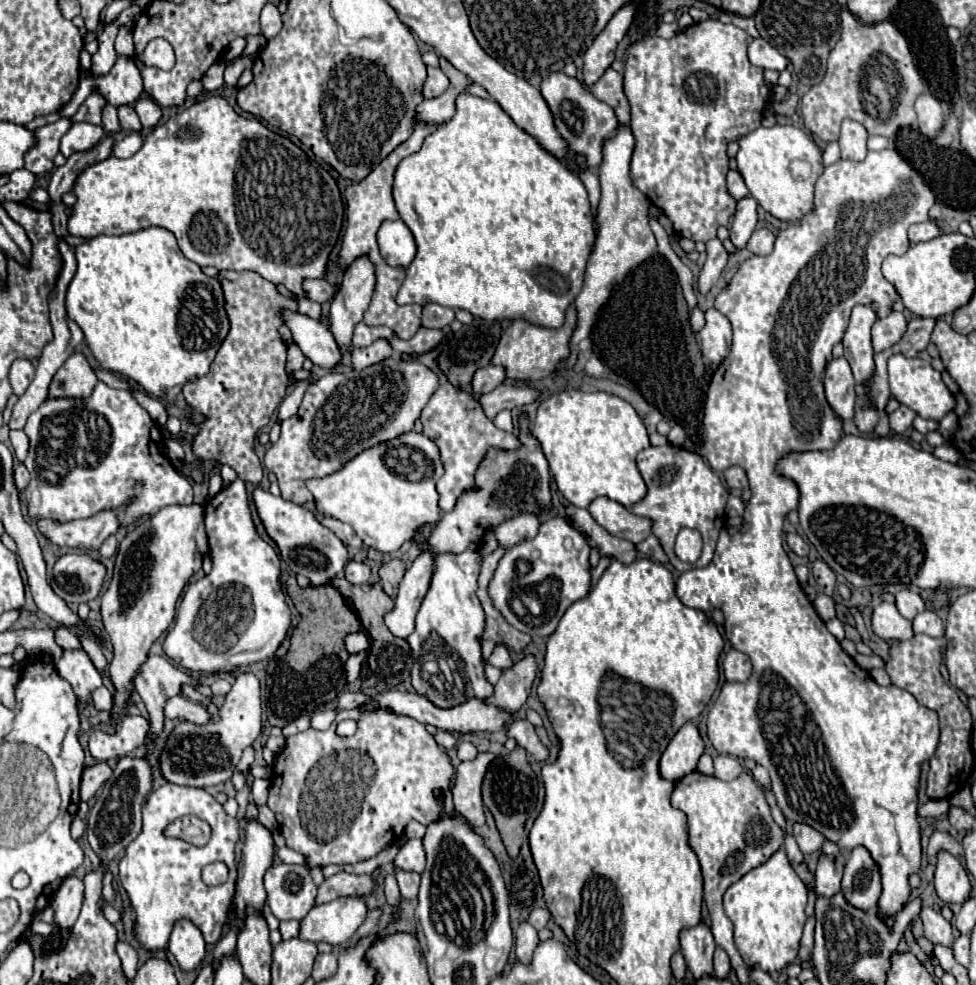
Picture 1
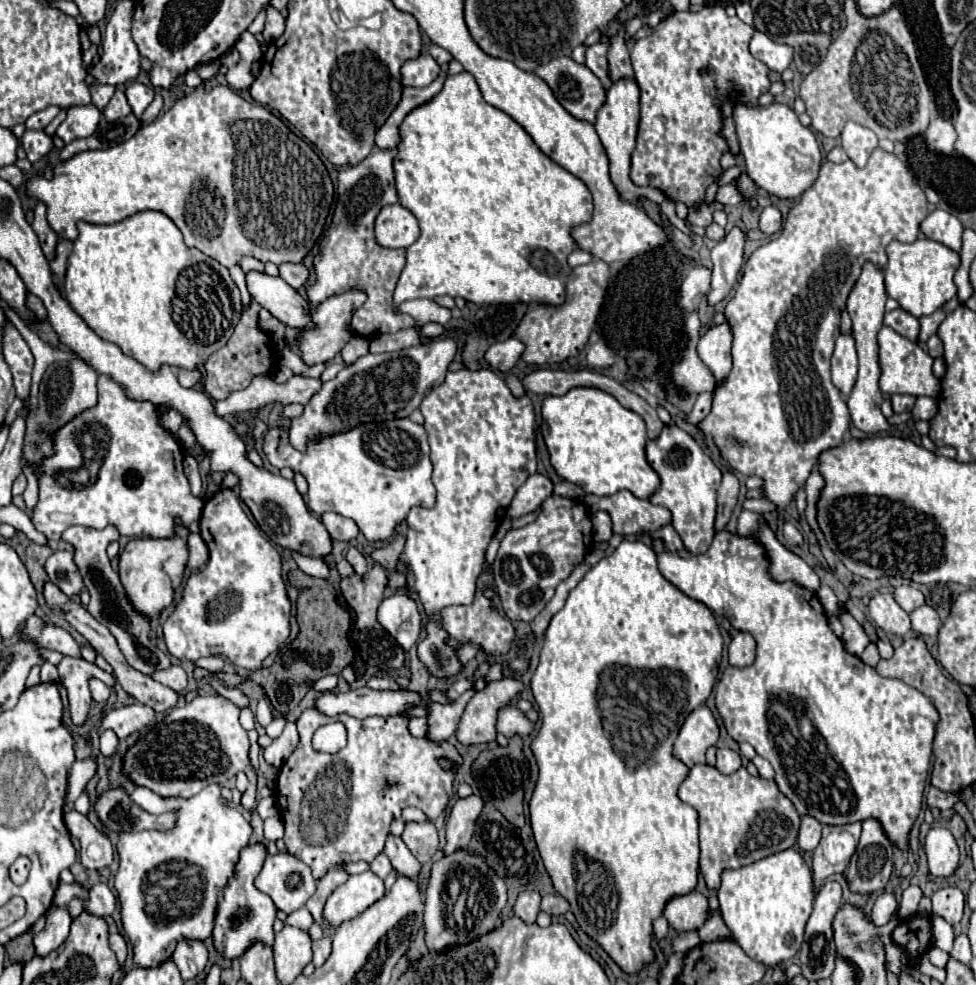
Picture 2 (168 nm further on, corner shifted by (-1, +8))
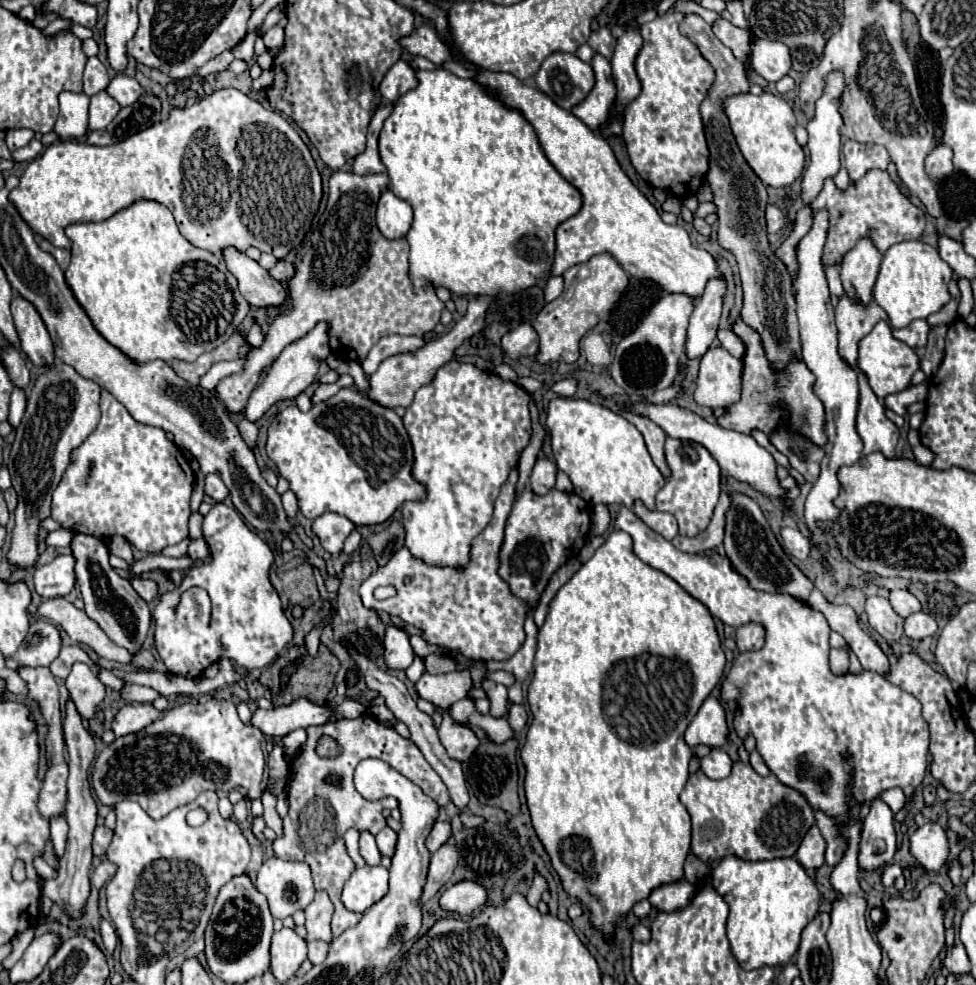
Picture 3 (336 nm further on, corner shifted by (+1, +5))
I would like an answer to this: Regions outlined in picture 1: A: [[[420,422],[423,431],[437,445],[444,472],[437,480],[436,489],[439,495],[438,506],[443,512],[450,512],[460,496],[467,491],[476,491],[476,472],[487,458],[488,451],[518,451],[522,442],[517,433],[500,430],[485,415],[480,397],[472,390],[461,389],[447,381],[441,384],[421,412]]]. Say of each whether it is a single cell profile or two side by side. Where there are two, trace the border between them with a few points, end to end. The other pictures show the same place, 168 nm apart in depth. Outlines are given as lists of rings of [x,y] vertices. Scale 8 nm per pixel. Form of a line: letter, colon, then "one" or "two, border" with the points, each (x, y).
A: one

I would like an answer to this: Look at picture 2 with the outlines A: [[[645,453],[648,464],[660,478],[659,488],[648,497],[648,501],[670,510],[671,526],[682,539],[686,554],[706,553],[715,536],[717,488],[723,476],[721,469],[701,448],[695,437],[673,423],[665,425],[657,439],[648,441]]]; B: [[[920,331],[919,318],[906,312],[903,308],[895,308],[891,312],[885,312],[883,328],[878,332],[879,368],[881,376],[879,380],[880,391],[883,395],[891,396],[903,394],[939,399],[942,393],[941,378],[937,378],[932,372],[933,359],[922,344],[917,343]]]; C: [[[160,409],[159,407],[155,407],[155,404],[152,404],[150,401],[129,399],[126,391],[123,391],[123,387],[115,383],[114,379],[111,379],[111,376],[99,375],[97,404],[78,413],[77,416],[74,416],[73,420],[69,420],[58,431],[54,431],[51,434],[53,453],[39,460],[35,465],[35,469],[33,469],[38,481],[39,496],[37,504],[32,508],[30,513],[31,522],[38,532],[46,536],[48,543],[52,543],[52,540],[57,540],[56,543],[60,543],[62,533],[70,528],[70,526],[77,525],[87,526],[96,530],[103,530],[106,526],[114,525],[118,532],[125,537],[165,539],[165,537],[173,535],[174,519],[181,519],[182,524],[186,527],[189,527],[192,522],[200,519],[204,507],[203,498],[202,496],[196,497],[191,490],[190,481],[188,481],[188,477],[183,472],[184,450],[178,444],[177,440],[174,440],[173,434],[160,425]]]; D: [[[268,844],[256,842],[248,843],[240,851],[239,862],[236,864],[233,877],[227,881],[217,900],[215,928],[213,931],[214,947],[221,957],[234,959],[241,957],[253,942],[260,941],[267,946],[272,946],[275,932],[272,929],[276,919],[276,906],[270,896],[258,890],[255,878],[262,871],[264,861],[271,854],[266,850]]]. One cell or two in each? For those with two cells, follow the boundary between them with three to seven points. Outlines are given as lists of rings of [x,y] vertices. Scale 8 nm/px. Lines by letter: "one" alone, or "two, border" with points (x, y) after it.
A: one
B: two, border (883, 326), (887, 325), (907, 339), (916, 342)
C: one
D: one

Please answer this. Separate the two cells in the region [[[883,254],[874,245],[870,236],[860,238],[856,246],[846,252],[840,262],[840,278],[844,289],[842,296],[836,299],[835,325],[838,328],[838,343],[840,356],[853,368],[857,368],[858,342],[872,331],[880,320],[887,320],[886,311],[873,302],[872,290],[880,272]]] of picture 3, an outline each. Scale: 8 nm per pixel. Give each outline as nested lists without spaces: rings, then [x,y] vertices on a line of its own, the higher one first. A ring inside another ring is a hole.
[[[870,236],[860,238],[840,262],[844,292],[861,303],[873,302],[872,290],[882,259],[883,254],[878,251]]]
[[[843,292],[835,303],[835,325],[838,328],[840,356],[857,368],[858,342],[872,331],[880,320],[887,320],[886,311],[876,302],[861,303]]]

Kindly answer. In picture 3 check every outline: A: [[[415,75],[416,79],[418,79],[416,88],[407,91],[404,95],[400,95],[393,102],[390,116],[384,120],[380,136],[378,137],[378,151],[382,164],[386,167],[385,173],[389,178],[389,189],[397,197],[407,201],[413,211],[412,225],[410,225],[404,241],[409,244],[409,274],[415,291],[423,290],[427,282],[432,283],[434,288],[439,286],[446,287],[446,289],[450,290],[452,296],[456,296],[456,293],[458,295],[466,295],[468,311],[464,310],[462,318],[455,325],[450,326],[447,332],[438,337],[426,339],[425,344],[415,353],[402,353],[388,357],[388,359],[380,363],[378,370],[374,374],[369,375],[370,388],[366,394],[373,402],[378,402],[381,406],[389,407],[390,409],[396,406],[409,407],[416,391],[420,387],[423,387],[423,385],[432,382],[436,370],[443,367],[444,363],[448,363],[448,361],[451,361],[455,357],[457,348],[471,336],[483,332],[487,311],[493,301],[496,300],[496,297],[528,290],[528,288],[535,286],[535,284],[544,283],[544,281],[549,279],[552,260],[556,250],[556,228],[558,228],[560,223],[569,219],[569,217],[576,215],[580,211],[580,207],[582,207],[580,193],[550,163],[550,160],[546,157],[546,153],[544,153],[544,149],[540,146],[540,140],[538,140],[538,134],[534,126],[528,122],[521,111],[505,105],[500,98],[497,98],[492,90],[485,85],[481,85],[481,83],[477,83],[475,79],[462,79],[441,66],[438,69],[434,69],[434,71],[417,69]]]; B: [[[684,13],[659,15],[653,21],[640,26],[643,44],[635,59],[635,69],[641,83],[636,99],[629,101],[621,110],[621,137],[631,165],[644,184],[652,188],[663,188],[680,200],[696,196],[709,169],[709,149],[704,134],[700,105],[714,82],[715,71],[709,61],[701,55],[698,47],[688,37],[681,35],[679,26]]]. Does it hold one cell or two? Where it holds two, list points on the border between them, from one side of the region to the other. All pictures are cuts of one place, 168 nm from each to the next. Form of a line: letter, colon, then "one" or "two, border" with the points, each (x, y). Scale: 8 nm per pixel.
A: two, border (495, 297), (490, 294), (478, 294), (467, 299)
B: one

